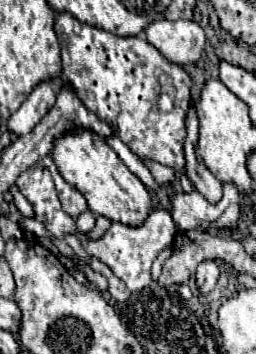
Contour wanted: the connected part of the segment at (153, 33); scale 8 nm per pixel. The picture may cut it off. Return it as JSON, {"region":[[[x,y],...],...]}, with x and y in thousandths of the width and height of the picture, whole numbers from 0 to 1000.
{"region":[[[605,56],[566,79],[566,107],[668,181],[730,186],[785,164],[801,90],[746,56]]]}

